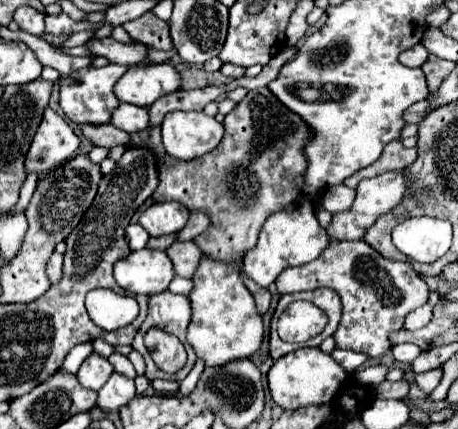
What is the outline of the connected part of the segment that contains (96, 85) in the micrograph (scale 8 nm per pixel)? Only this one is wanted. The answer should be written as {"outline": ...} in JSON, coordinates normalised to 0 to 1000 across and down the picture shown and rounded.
{"outline":[[[238,147],[234,156],[221,156],[221,161],[194,152],[155,170],[151,179],[129,179],[129,245],[146,268],[146,277],[168,291],[238,287],[247,259],[260,249],[260,231],[251,226],[247,203],[277,161],[282,161],[277,152],[251,152],[251,147]]]}

